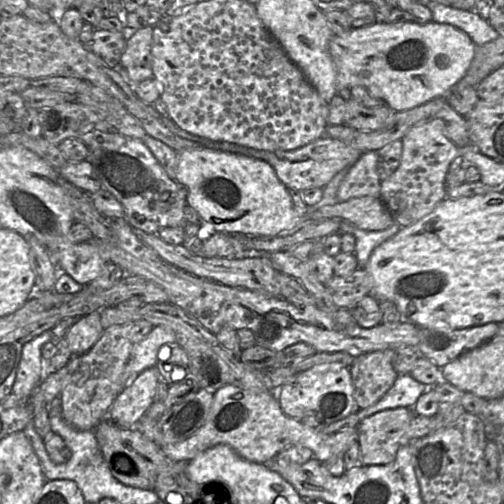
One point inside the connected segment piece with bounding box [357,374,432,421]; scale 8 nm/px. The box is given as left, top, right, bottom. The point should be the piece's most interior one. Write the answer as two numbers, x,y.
405,391

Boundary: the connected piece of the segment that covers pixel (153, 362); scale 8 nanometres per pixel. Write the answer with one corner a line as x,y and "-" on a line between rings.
155,326
134,348
124,372
124,388
143,370
157,365
163,345
176,343
175,335
163,326

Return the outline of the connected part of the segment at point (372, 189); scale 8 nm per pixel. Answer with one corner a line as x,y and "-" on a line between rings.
379,151
364,152
344,176
337,193
338,201
363,196
379,197
381,179
377,167
380,161

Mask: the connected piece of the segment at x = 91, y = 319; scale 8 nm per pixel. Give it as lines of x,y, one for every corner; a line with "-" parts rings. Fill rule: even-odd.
94,311
79,318
64,337
73,355
83,355
96,344
104,330
99,311

